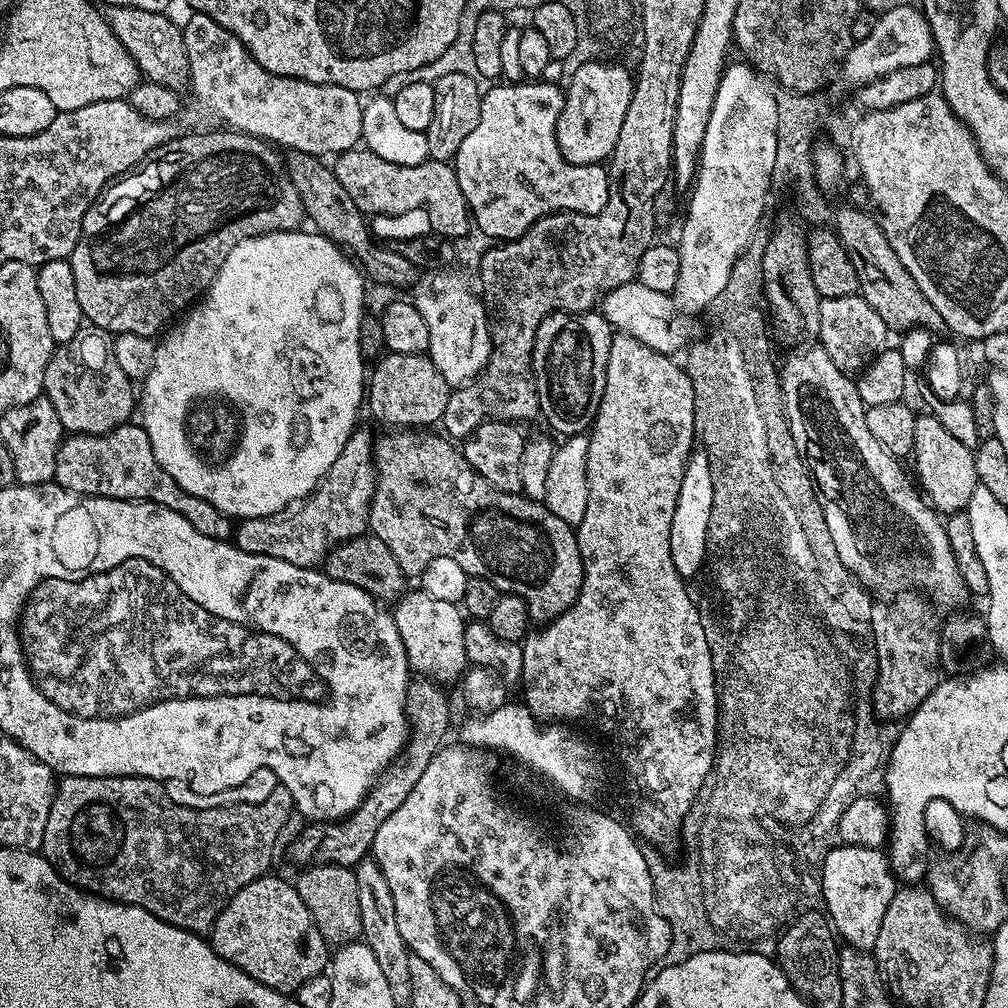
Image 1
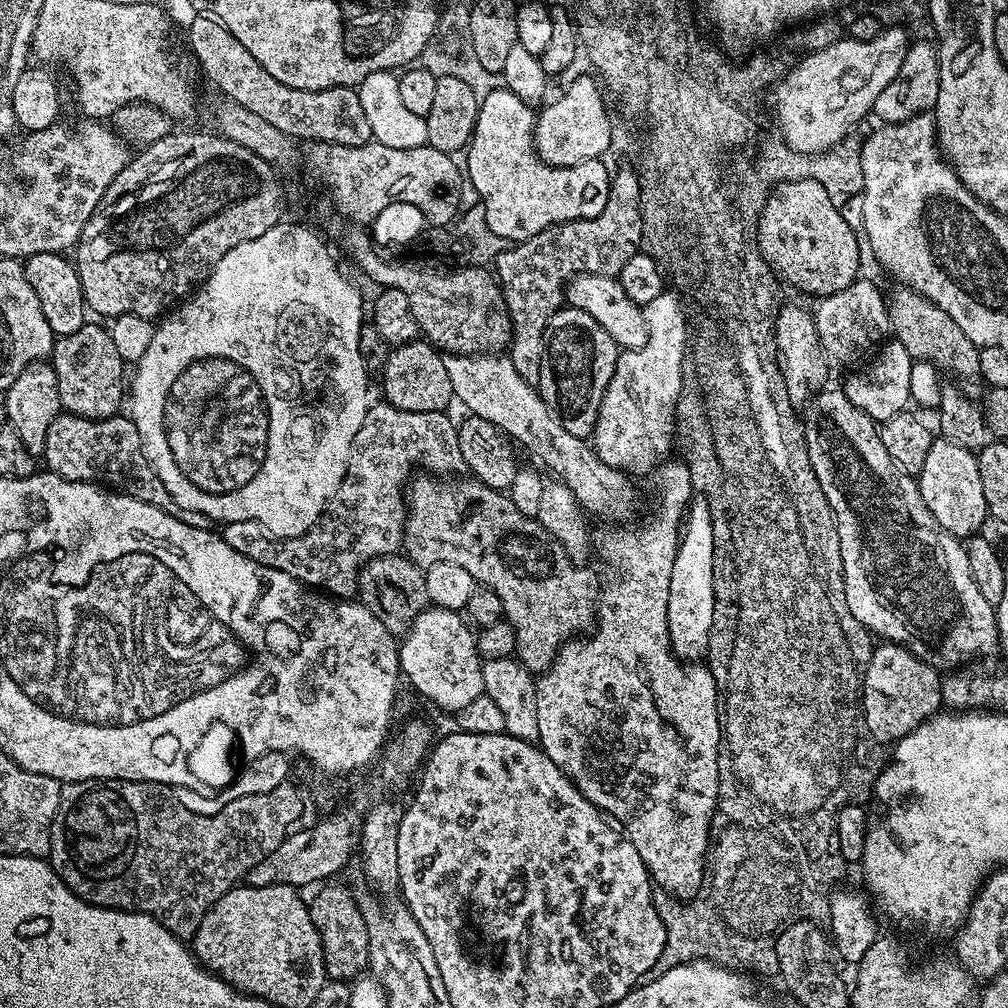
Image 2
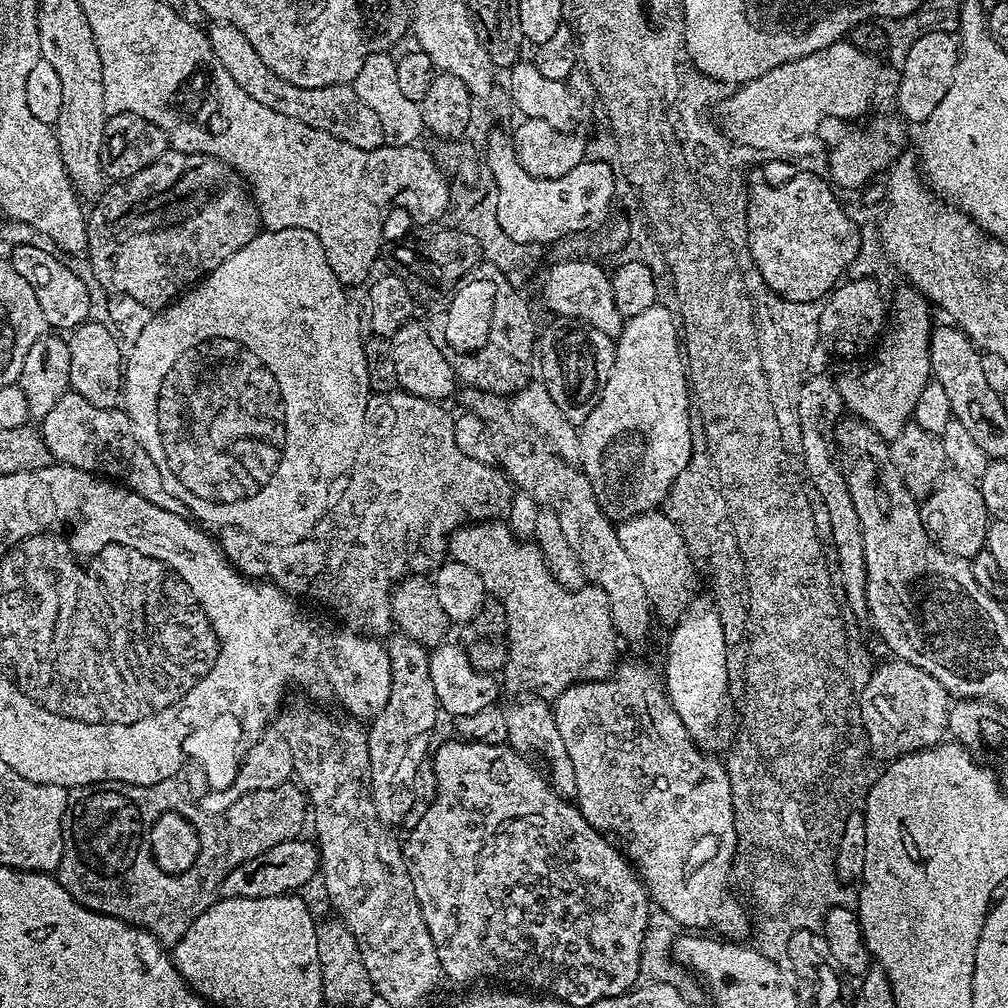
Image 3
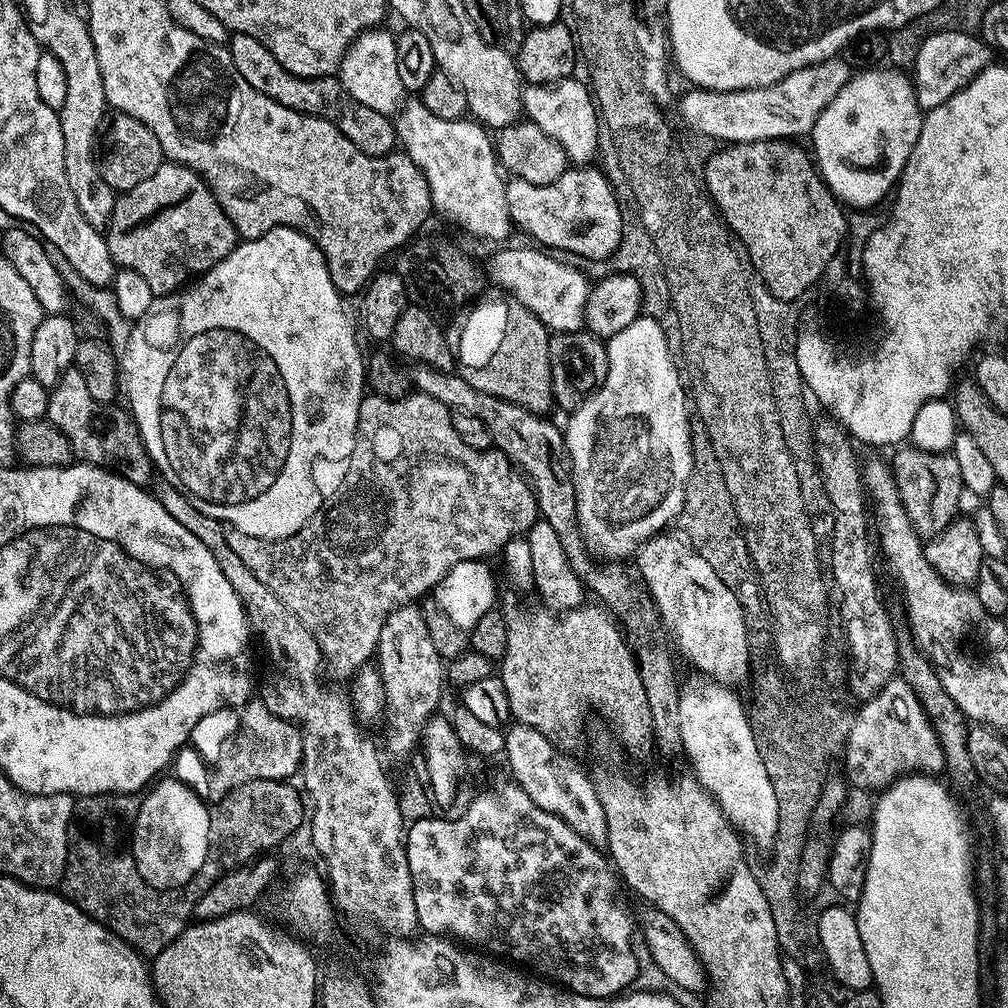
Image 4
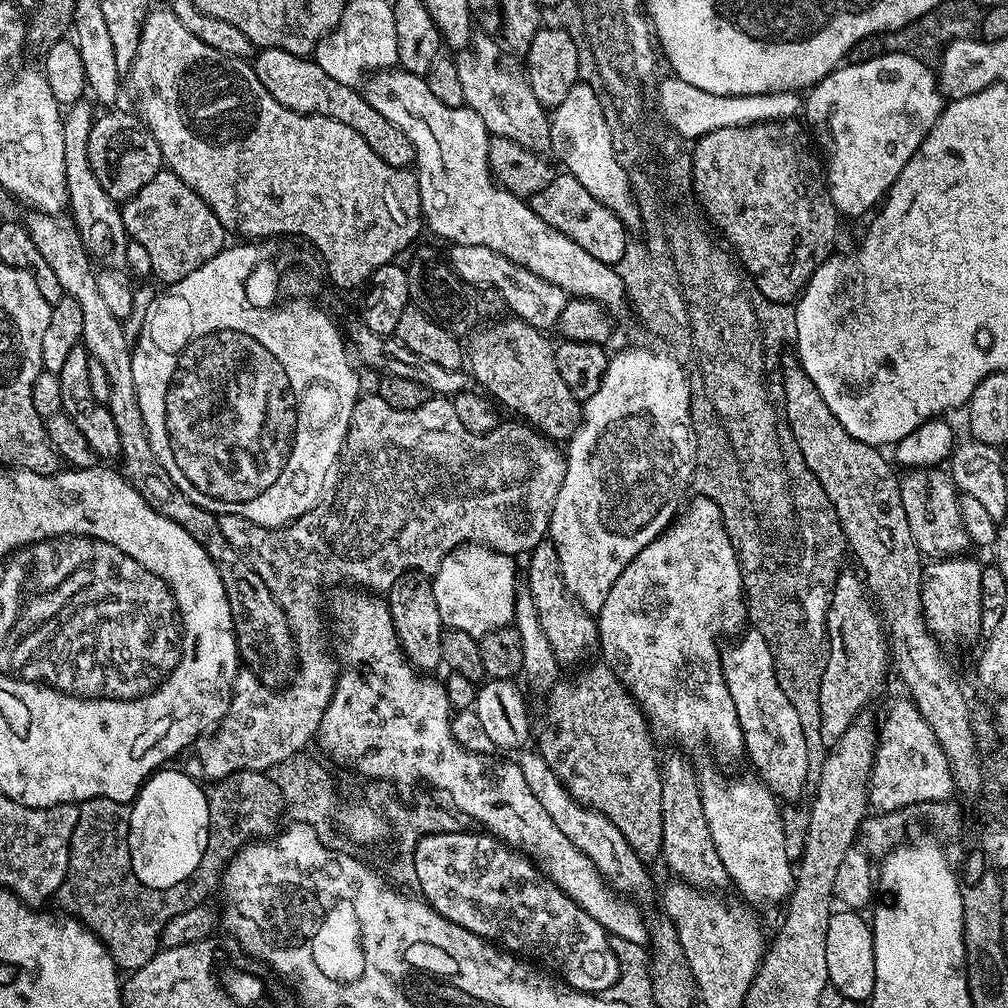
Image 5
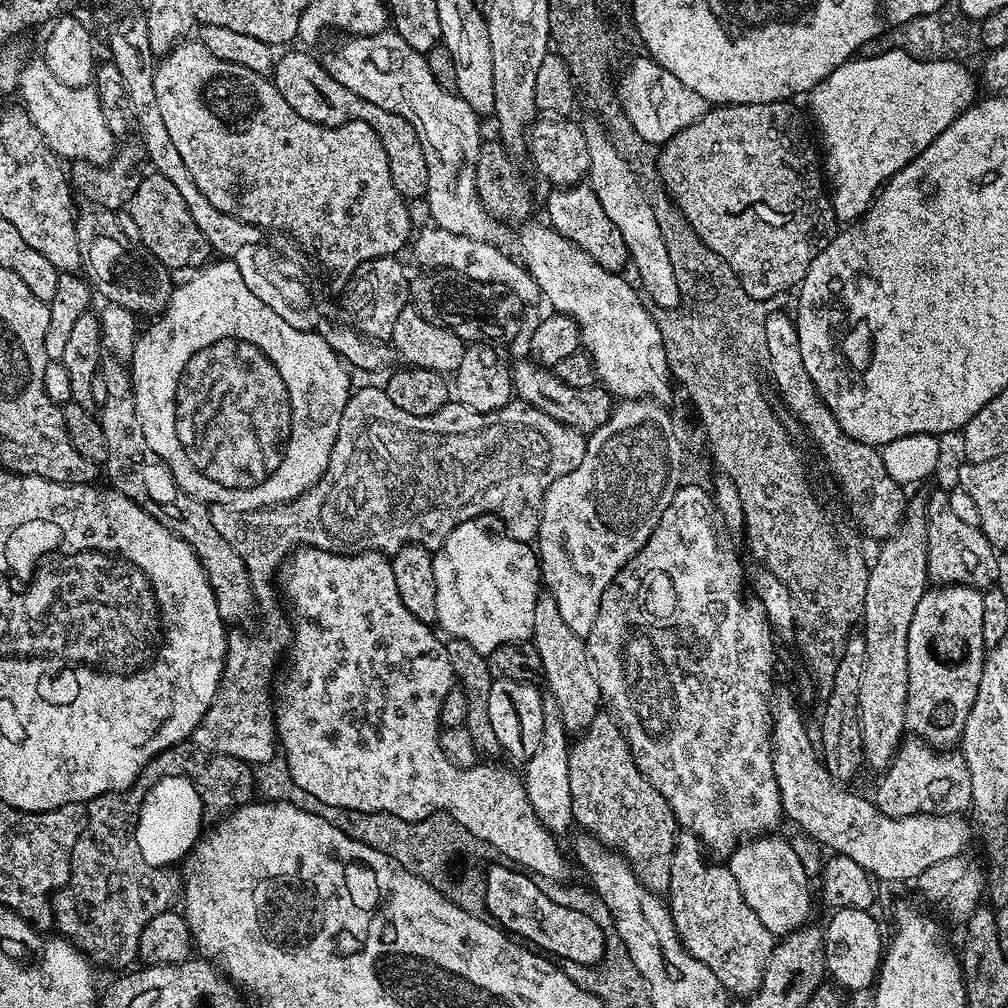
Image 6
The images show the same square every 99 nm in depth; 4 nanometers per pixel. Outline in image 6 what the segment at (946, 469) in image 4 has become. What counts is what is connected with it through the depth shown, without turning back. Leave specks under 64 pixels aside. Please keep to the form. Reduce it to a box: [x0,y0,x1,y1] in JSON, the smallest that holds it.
[927,492,998,590]

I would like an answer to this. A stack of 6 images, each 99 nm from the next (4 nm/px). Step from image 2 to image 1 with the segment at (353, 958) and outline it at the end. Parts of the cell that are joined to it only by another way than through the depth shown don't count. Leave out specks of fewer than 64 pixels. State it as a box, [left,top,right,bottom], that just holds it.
[294,864,362,946]

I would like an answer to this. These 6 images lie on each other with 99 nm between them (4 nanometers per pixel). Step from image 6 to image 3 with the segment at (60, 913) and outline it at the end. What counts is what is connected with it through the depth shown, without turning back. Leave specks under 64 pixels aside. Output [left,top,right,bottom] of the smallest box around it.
[54,780,223,946]

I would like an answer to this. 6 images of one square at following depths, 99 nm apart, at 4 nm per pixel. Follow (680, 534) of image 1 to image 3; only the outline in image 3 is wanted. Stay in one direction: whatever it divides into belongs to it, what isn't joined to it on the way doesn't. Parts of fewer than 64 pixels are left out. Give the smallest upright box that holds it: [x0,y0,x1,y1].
[662,607,730,745]

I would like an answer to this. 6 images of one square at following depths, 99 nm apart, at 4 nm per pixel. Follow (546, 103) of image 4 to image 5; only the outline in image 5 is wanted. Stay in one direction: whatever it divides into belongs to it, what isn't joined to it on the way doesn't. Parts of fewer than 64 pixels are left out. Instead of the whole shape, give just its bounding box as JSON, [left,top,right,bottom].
[550,83,642,229]

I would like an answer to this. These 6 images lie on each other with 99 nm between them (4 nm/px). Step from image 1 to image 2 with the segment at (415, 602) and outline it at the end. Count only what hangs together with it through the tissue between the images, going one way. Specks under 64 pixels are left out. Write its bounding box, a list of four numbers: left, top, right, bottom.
[399,606,484,714]

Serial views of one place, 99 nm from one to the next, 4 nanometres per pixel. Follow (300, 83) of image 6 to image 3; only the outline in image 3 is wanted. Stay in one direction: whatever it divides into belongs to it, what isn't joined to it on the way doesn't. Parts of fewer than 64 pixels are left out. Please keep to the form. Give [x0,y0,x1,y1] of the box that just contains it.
[206,21,385,150]

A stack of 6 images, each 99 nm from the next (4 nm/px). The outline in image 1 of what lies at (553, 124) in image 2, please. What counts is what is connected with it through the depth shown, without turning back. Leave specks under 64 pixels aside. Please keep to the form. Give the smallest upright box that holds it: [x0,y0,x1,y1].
[556,58,634,164]

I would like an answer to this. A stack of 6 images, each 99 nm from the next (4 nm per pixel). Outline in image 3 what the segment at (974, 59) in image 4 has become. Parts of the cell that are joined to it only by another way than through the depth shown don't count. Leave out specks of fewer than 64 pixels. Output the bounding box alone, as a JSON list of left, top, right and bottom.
[895,30,958,126]

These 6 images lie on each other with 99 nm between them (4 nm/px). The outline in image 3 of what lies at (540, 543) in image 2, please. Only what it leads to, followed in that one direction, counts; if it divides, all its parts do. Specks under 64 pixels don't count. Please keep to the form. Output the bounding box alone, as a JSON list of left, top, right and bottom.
[447,519,618,702]

